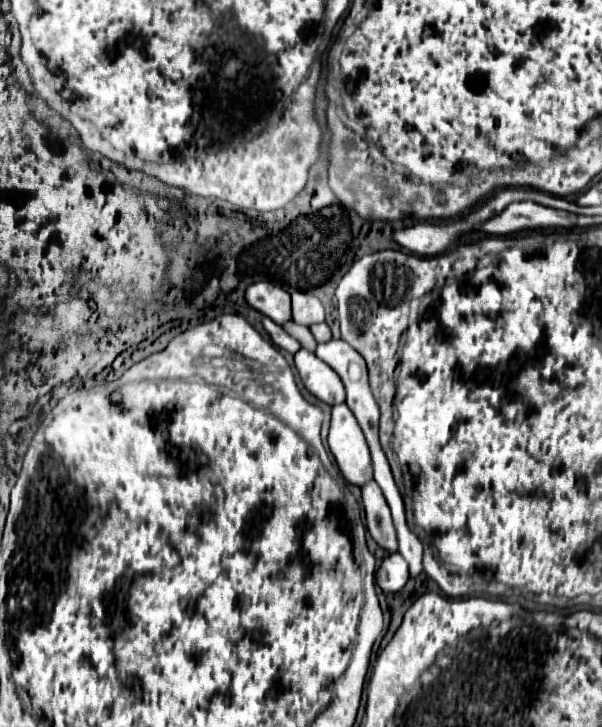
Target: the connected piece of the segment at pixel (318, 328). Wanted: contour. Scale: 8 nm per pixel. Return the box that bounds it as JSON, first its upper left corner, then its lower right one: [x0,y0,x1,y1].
[310,324,332,342]

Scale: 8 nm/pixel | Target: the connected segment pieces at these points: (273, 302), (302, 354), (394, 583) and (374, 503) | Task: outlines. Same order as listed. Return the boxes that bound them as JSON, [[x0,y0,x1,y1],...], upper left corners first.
[[246,282,292,324],[294,350,346,406],[376,552,408,592],[362,480,398,552]]

